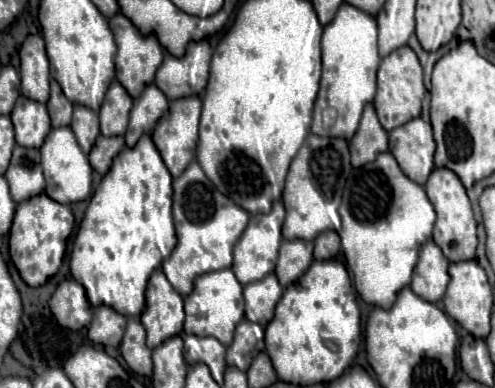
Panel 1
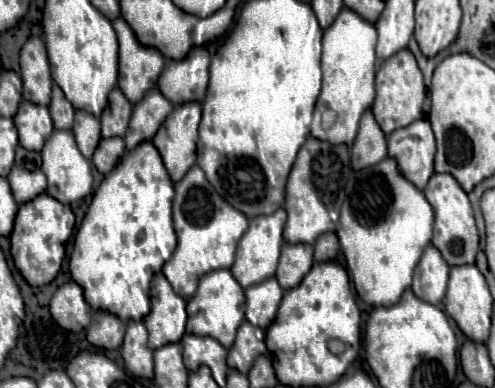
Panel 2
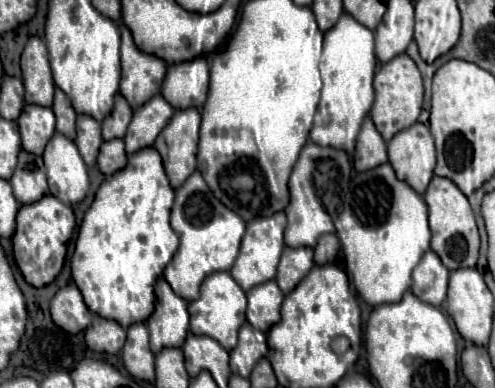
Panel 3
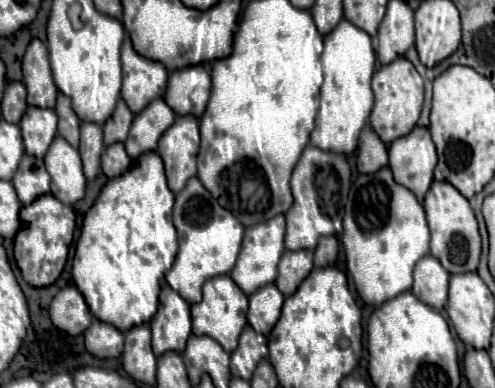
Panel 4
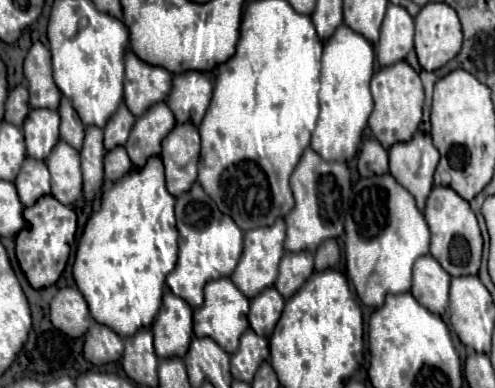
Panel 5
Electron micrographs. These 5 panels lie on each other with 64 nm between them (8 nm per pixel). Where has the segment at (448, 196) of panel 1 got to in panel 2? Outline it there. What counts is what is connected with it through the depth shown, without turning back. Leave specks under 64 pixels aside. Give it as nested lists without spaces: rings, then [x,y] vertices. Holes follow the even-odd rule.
[[[434,174],[432,180],[424,188],[424,196],[434,208],[434,238],[432,244],[440,250],[442,258],[450,266],[464,266],[464,264],[474,264],[476,262],[476,252],[478,252],[478,232],[476,232],[476,222],[472,214],[470,200],[466,192],[456,184],[456,180],[448,174]]]

